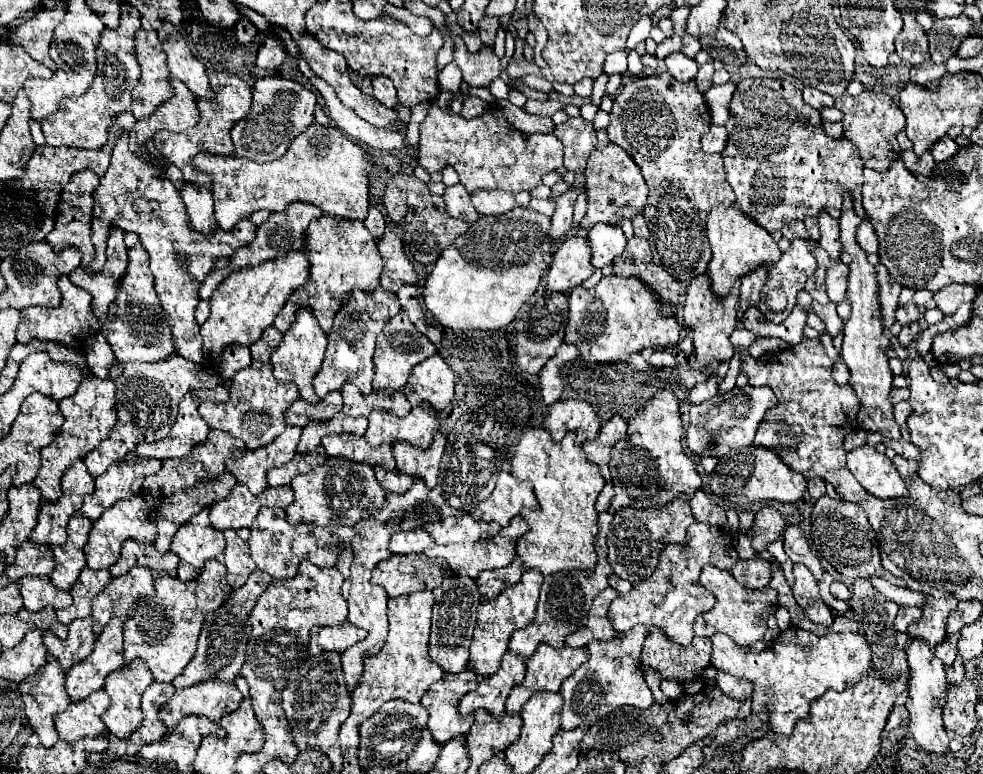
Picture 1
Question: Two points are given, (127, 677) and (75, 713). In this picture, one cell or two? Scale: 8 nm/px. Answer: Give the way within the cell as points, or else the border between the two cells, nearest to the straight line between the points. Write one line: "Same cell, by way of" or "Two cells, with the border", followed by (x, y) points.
Two cells, with the border (104, 689), (108, 693), (110, 703), (108, 710), (102, 714), (101, 719), (107, 728), (108, 734)

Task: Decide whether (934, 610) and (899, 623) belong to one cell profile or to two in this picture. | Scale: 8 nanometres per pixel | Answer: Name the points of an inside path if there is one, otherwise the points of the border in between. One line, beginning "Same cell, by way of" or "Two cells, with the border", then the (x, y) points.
Two cells, with the border (906, 633), (909, 630), (909, 627), (911, 627), (911, 625), (916, 625), (918, 623), (918, 620), (920, 620), (920, 618), (922, 617), (922, 609)

